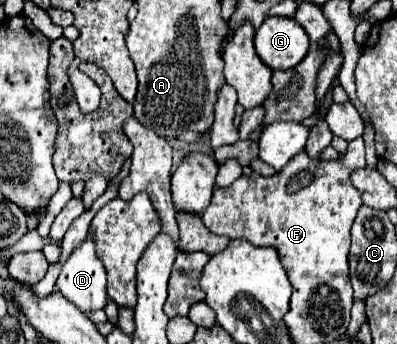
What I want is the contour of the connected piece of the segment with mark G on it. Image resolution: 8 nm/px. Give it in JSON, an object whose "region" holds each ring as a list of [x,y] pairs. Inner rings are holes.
{"region":[[[268,16],[256,30],[254,46],[262,62],[272,70],[290,70],[306,56],[310,40],[294,18]]]}

